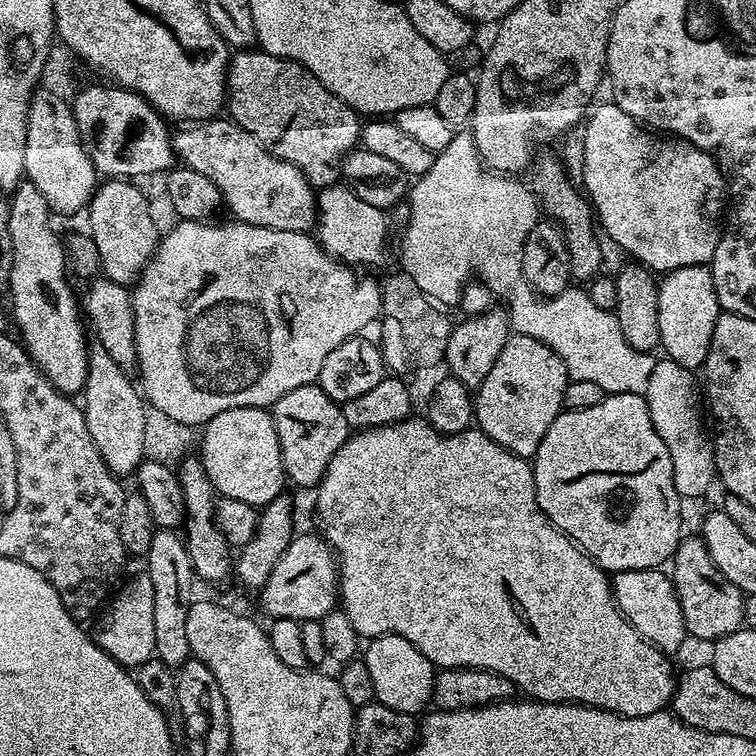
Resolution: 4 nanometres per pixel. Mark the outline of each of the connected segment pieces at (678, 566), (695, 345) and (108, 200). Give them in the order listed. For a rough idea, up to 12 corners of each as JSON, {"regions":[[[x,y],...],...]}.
{"regions":[[[699,535],[670,561],[685,633],[715,642],[743,625],[745,593]],[[711,267],[659,281],[663,355],[703,369],[722,311]],[[108,178],[86,209],[109,280],[135,285],[160,243],[148,200]]]}

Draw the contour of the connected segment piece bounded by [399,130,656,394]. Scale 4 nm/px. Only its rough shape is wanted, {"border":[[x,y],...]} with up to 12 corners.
{"border":[[455,133],[411,185],[399,267],[441,306],[483,282],[569,380],[644,394],[615,311],[522,274],[542,209]]}

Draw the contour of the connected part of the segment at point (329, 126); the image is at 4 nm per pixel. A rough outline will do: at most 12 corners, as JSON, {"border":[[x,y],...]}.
{"border":[[228,62],[226,112],[313,189],[341,179],[361,117],[308,68]]}

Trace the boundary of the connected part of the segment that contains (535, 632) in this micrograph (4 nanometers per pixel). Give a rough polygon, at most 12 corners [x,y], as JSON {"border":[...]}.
{"border":[[475,426],[353,431],[338,604],[437,669],[630,718],[671,659]]}

